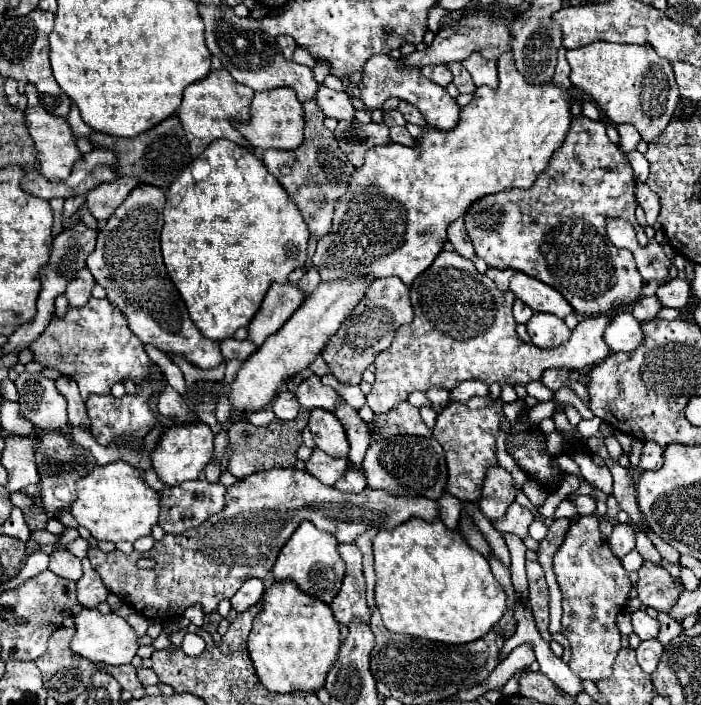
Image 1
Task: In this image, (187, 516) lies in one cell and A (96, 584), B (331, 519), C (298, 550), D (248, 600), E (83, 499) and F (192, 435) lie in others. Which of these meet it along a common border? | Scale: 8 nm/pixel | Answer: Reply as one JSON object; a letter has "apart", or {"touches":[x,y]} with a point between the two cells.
{"A":"apart","B":{"touches":[205,521]},"C":"apart","D":"apart","E":{"touches":[161,508]},"F":{"touches":[182,483]}}

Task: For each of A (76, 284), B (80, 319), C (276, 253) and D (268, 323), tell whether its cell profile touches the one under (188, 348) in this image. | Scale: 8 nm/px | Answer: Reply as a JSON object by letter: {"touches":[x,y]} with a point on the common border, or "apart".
{"A":{"touches":[91,273]},"B":{"touches":[126,319]},"C":{"touches":[172,280]},"D":"apart"}

